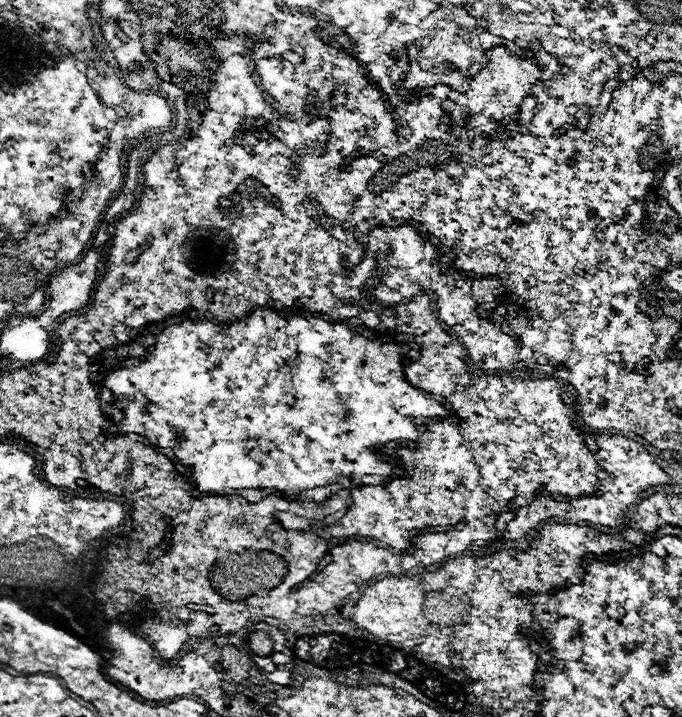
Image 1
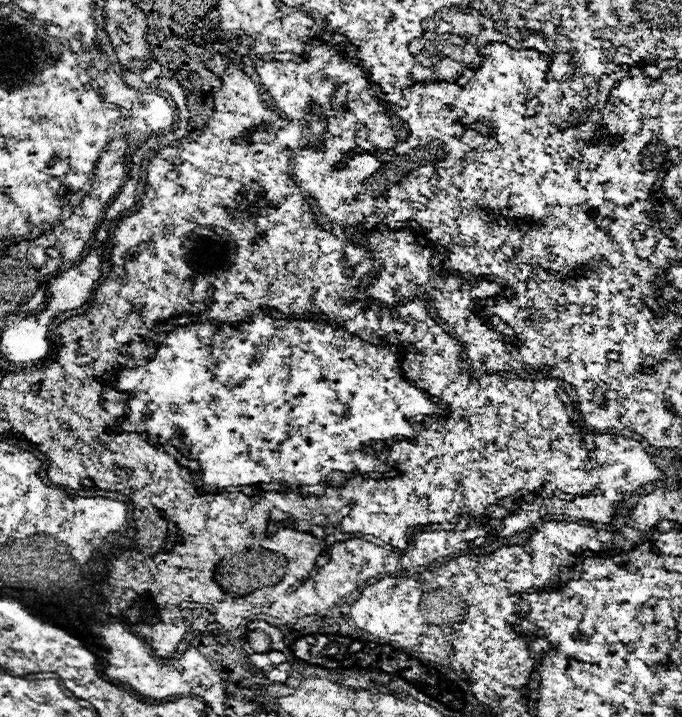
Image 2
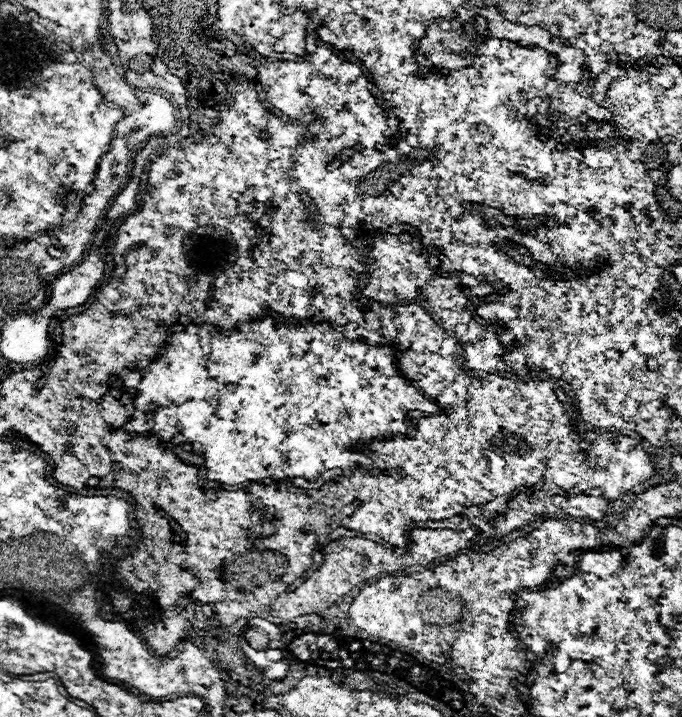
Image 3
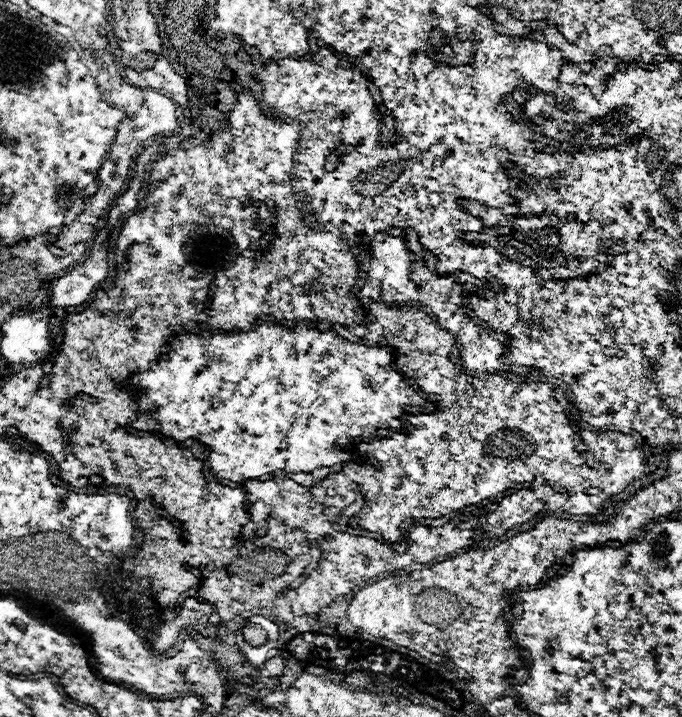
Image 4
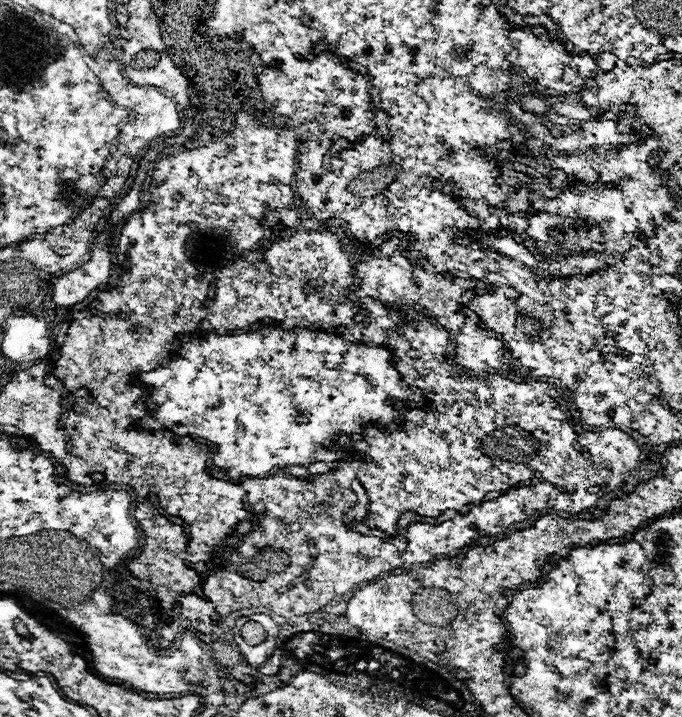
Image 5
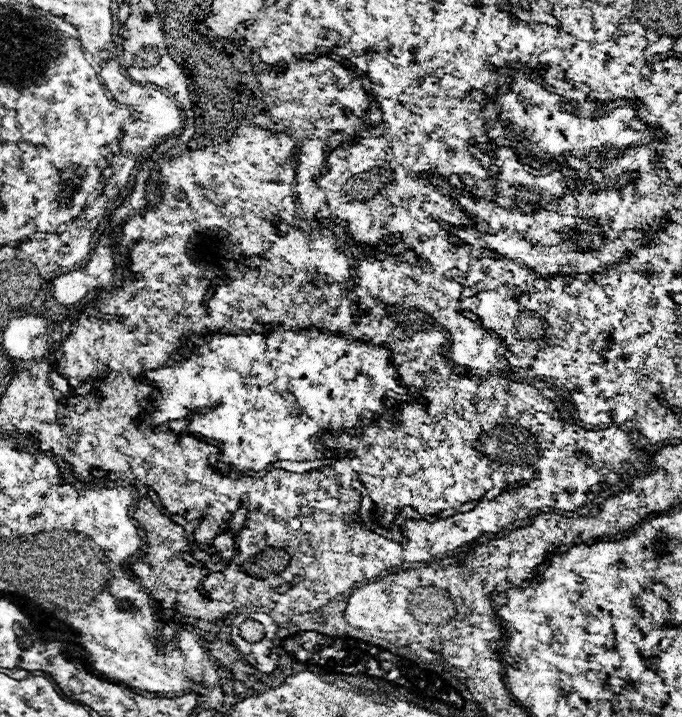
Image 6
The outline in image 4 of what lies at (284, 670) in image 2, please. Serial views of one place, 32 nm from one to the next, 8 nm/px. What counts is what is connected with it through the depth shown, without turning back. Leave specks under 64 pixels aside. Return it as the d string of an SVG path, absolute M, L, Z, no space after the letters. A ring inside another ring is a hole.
M274 658L274 660L268 660L264 666L260 666L258 670L262 672L262 676L268 676L268 678L274 678L274 676L282 676L284 674L284 660L282 658Z

